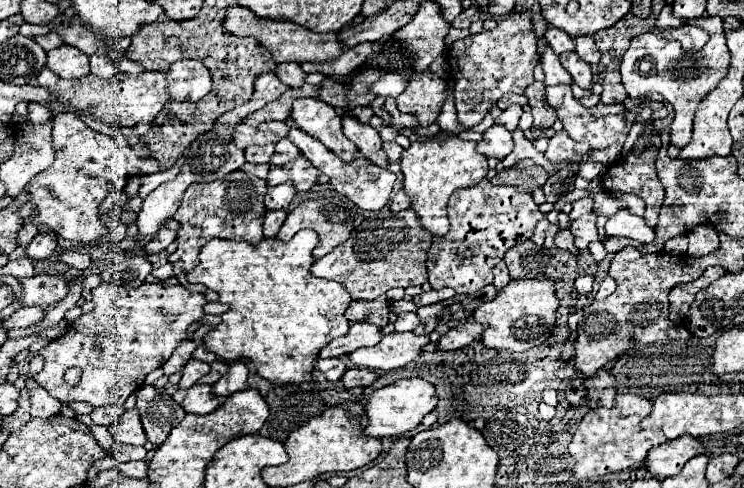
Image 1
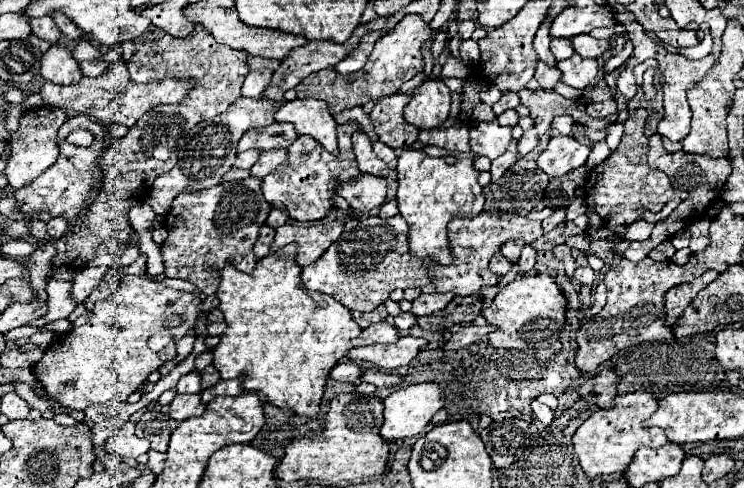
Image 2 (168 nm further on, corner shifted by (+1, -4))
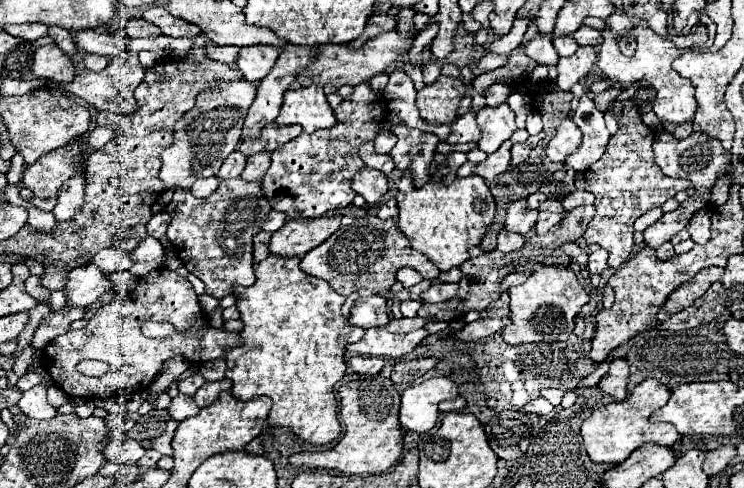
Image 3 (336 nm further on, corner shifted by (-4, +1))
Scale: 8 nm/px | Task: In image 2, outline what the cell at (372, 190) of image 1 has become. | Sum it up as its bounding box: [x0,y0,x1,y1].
[338,173,386,213]

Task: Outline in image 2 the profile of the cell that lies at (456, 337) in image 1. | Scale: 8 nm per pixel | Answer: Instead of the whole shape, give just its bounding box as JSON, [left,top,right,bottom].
[444,325,496,349]

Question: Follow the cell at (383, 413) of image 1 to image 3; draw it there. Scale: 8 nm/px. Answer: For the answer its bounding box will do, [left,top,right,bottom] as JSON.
[399,378,457,432]

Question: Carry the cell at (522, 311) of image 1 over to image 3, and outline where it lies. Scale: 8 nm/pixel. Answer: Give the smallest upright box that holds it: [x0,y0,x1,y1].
[503,266,589,344]

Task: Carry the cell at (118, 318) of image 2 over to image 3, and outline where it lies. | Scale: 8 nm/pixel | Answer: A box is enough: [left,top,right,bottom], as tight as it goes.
[41,268,225,398]

